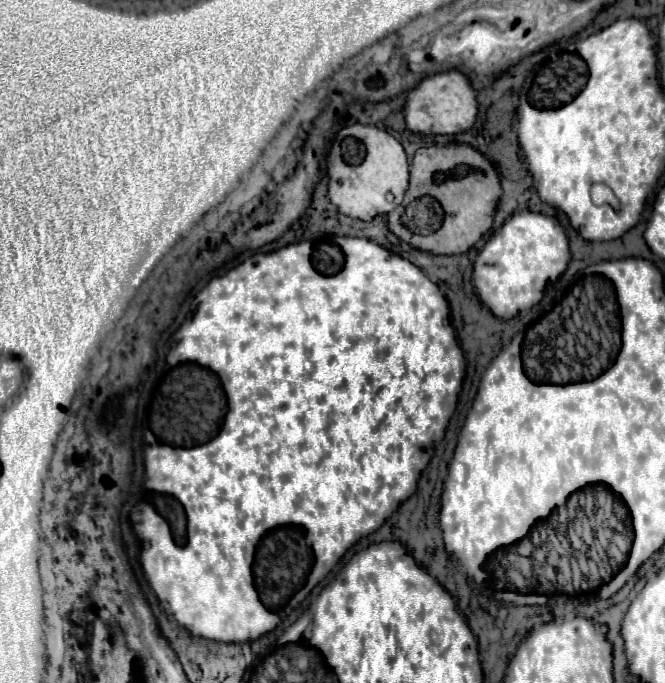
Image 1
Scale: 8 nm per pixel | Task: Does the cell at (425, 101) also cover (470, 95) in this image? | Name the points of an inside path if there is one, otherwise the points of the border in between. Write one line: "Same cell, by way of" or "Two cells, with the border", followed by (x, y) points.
Same cell, by way of (451, 90)

